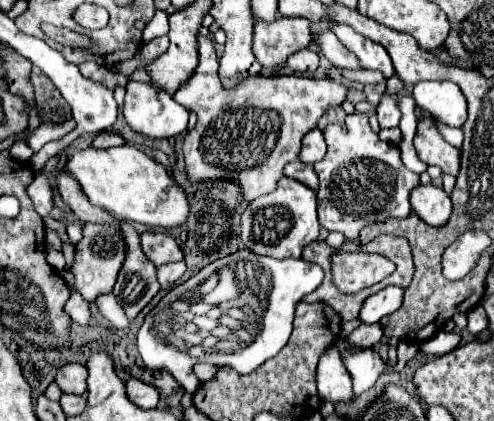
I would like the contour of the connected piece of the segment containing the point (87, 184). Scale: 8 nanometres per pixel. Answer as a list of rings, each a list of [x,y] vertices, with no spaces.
[[[132,145],[110,149],[86,147],[68,159],[66,169],[76,177],[92,205],[102,207],[120,219],[130,219],[150,229],[170,229],[186,223],[188,201],[182,189],[176,181],[172,181],[170,173],[160,163]]]

